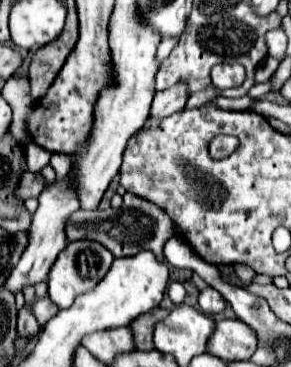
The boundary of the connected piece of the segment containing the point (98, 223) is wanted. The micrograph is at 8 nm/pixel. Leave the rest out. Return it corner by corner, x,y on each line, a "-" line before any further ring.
125,193
123,205
119,209
107,209
107,211
85,211
79,209
73,213
67,221
67,239
77,241
77,239
93,239
111,249
115,257
129,257
137,255
141,251
153,251
159,259
163,259
163,245
167,239
179,233
177,225
167,217
163,209
159,209
155,203
137,197
133,193

